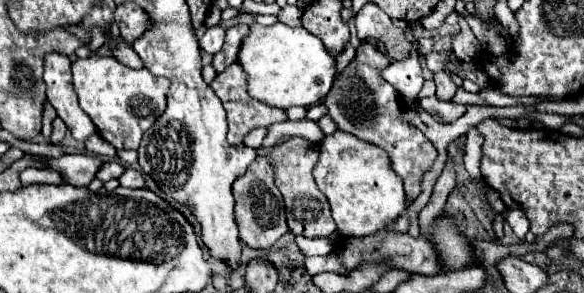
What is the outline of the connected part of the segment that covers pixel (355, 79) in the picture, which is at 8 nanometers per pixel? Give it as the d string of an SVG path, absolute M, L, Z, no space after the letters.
M362 41L360 49L356 51L354 61L334 81L334 87L330 89L330 95L326 95L324 105L328 107L328 115L334 119L338 129L348 131L356 135L358 139L374 143L388 151L392 169L404 181L406 199L414 201L420 195L422 175L434 165L438 153L434 145L424 137L422 131L398 119L398 107L400 107L398 91L380 77L380 71L388 63L390 59L384 53L380 53L368 41Z

